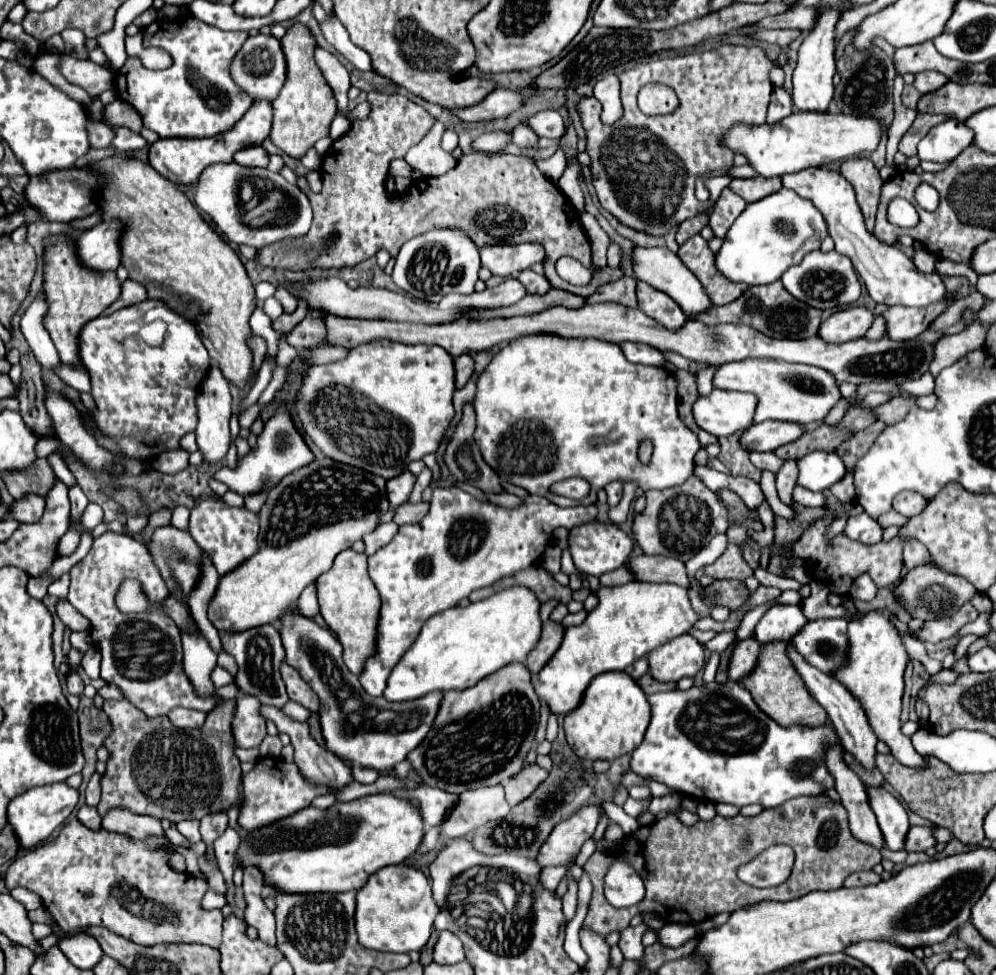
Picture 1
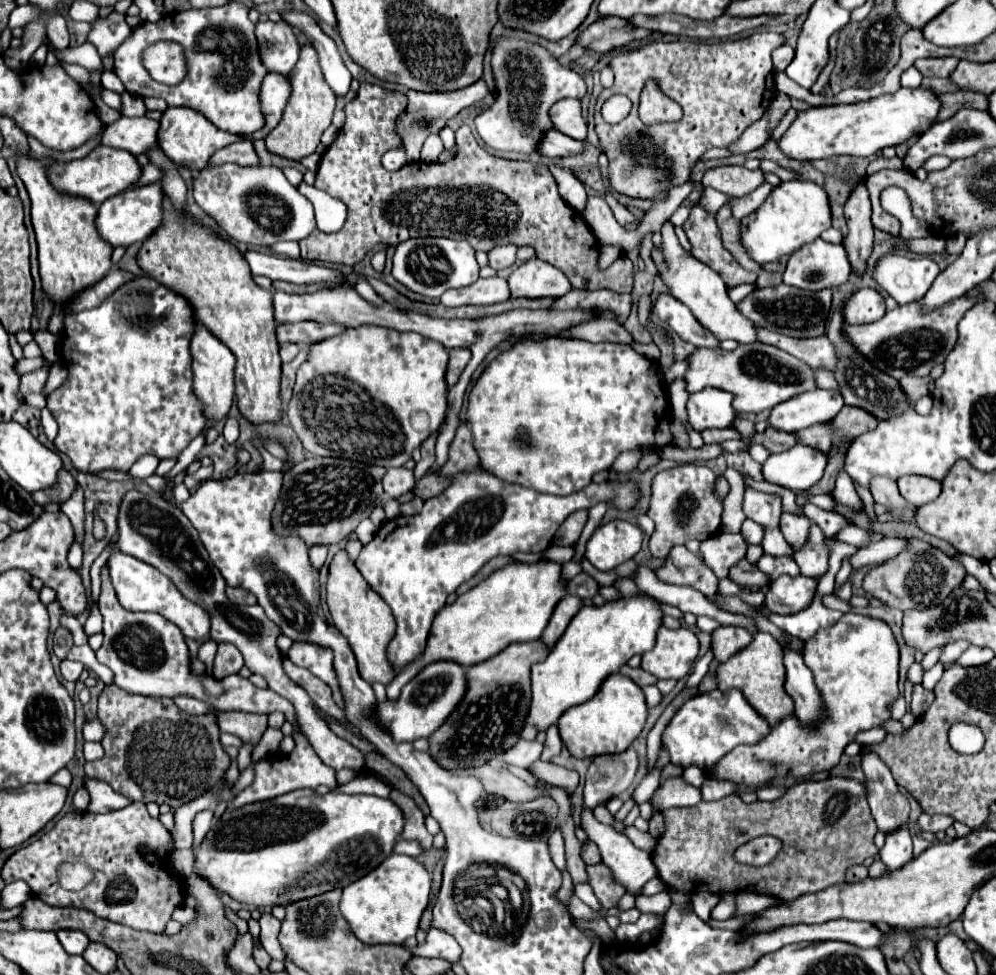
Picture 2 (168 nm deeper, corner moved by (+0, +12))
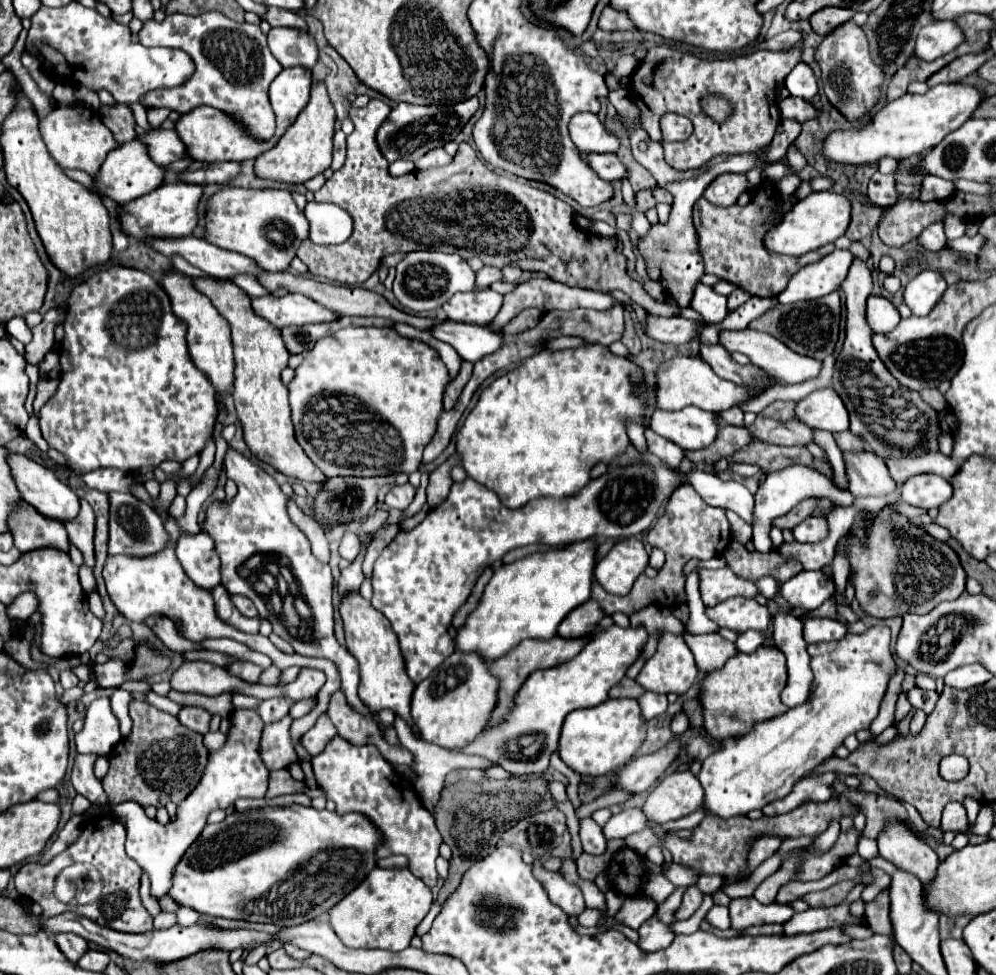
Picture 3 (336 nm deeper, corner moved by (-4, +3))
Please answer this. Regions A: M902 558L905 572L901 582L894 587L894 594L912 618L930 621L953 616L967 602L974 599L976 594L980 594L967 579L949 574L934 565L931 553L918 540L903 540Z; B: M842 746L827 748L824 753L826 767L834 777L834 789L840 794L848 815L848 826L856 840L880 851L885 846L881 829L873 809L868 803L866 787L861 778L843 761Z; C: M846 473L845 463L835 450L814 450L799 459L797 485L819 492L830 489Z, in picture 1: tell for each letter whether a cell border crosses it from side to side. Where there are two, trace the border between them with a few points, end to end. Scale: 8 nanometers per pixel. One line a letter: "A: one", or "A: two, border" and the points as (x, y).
A: two, border (932, 563), (917, 565), (905, 571)
B: one
C: one

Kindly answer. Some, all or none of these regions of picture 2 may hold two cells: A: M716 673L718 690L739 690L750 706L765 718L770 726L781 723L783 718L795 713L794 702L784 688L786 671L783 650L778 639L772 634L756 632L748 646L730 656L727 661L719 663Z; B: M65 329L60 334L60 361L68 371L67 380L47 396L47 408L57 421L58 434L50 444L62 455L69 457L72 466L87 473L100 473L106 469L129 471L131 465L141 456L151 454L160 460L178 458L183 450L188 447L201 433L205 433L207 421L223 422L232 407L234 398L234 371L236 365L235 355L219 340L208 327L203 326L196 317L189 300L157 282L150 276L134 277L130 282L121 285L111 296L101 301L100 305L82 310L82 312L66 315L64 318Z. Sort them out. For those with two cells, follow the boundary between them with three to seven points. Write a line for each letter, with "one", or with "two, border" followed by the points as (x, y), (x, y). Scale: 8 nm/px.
A: one
B: two, border (194, 317), (189, 343), (192, 386), (207, 419)

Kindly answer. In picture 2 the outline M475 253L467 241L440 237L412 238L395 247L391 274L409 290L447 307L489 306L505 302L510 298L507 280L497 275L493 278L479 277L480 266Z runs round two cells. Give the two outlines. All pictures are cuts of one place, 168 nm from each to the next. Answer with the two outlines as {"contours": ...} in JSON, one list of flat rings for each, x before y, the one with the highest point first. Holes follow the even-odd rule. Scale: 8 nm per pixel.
{"contours":[[[440,237,412,238,395,247,391,274,409,290,430,298,431,301,439,301,447,290,470,286,480,278,480,266,475,253,467,241]],[[496,275,493,278,480,277,470,286,449,289,441,295,439,303,447,307,489,306,505,302,509,298,510,290,507,280]]]}

